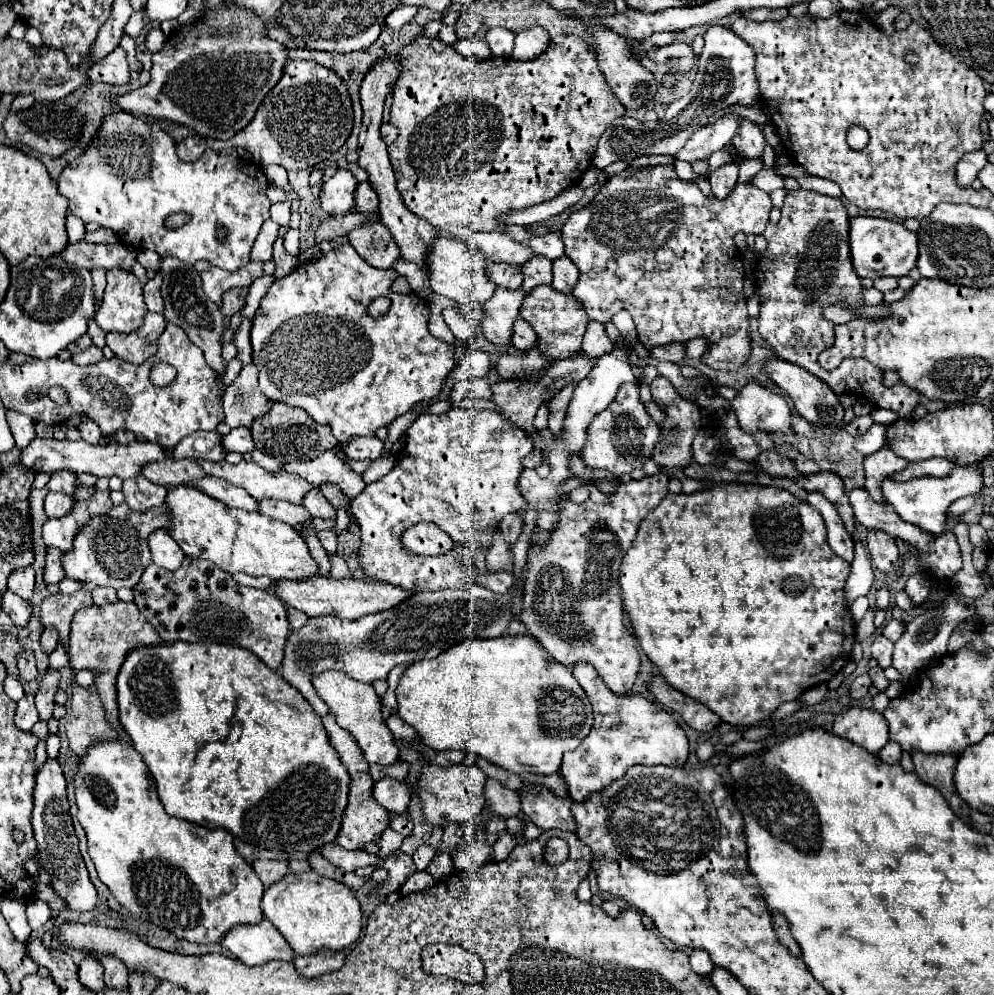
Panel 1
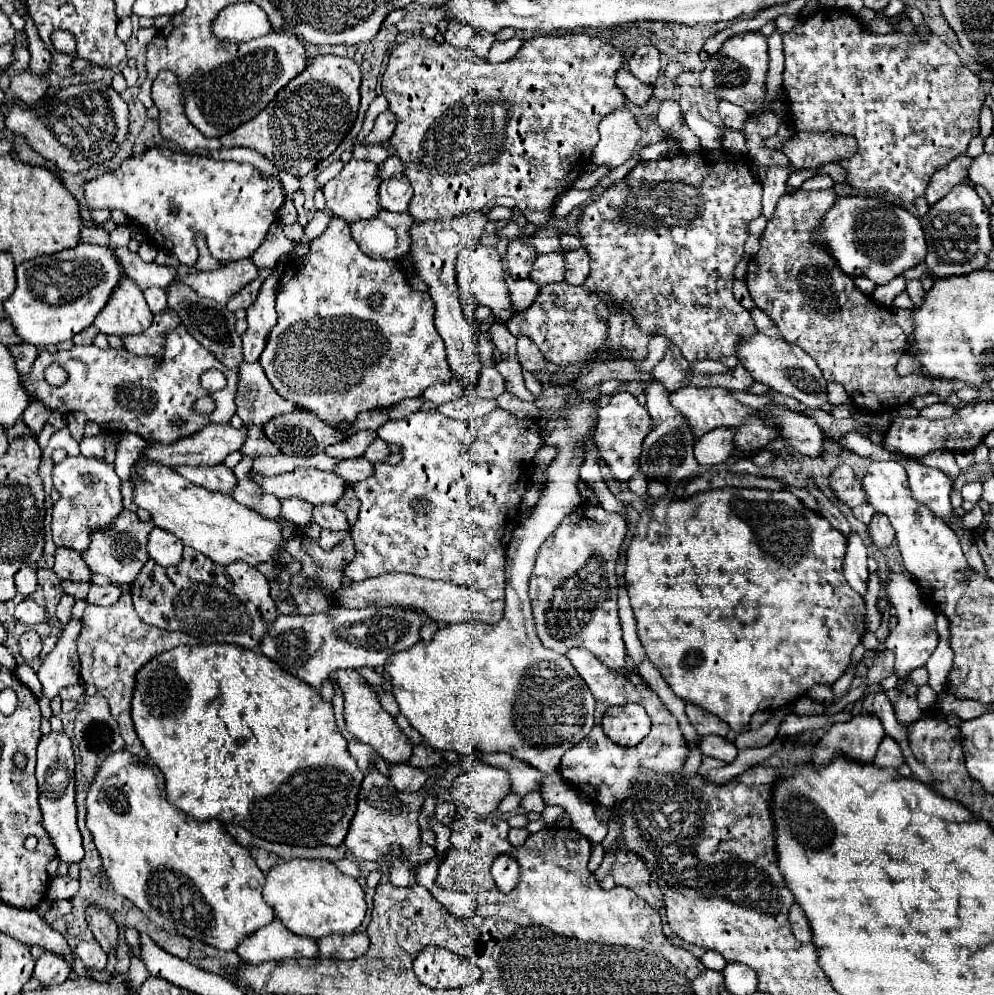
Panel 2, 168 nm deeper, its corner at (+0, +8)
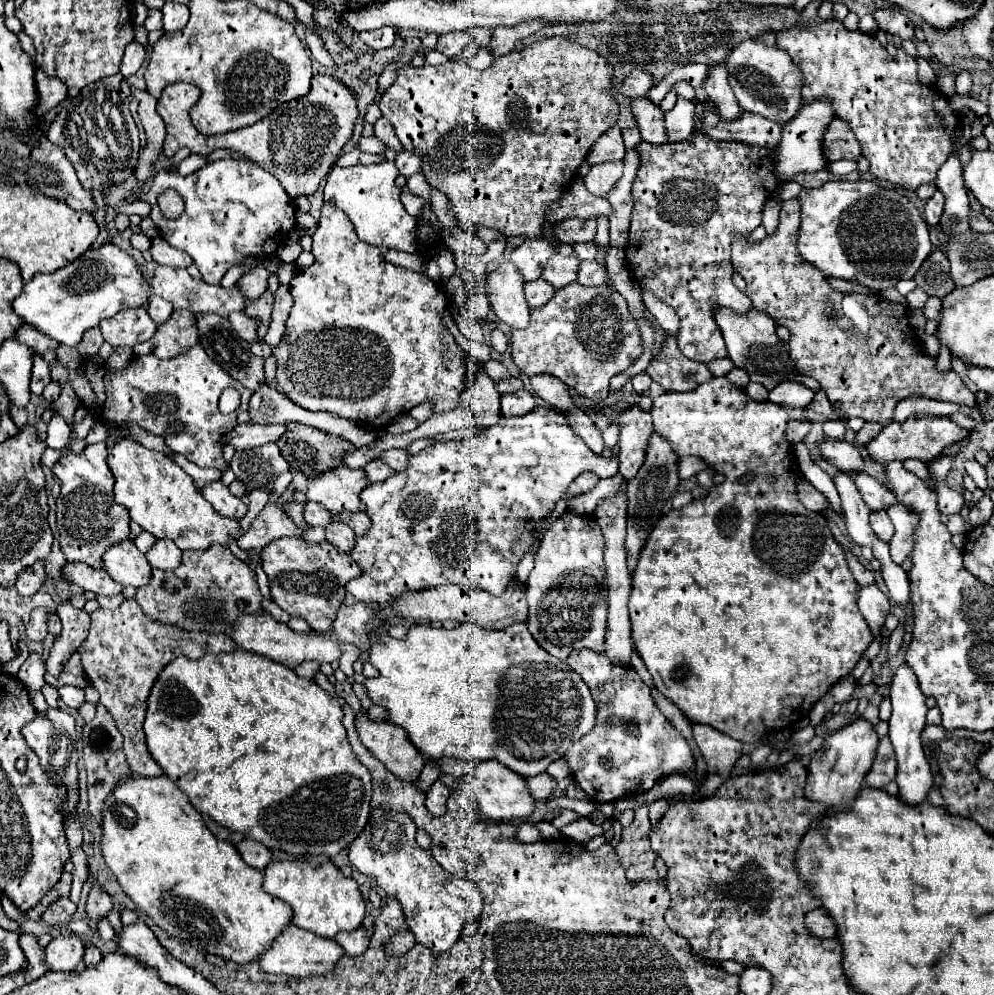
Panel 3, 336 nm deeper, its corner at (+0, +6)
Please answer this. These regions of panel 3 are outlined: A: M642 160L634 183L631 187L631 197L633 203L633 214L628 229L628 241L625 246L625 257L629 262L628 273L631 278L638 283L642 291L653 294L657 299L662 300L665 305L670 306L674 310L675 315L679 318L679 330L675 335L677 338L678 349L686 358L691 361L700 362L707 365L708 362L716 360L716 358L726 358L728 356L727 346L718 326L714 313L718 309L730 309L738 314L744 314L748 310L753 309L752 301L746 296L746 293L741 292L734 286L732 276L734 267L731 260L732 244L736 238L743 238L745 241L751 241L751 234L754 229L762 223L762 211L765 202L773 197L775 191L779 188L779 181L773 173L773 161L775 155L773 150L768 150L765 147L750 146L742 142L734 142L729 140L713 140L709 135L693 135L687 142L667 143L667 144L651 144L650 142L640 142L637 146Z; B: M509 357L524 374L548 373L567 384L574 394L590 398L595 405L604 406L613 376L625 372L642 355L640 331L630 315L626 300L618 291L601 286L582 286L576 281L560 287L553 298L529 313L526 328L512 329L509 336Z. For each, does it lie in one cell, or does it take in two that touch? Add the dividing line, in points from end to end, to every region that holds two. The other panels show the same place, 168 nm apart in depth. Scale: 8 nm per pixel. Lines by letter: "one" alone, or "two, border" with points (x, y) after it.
A: one
B: one

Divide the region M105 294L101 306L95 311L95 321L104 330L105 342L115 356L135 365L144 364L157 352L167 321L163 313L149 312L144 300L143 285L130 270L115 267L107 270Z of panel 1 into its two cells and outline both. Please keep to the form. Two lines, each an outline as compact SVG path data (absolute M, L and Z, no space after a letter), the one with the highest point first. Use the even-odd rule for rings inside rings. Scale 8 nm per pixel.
M115 267L107 271L106 290L99 310L95 311L95 321L105 333L134 332L134 330L141 328L144 316L149 312L144 300L142 282L130 270Z
M148 312L144 316L141 328L134 332L108 332L105 335L105 346L125 362L144 364L157 352L166 325L163 313Z

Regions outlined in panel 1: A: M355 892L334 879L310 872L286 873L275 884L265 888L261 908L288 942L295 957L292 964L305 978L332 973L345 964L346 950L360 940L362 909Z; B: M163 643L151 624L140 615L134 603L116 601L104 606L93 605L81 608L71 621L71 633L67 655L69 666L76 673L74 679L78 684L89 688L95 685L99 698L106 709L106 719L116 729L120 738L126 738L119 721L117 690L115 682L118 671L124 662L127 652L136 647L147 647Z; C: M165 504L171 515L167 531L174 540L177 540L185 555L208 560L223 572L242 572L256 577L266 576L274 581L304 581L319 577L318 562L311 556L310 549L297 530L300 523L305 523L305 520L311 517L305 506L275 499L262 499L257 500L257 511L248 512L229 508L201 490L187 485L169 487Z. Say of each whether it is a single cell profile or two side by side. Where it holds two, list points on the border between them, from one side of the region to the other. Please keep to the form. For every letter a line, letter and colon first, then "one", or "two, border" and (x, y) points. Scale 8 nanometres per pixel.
A: two, border (345, 951), (320, 950), (306, 955), (295, 956)
B: two, border (76, 673), (83, 668), (93, 670), (96, 673), (93, 684)
C: two, border (256, 511), (289, 523), (296, 529)

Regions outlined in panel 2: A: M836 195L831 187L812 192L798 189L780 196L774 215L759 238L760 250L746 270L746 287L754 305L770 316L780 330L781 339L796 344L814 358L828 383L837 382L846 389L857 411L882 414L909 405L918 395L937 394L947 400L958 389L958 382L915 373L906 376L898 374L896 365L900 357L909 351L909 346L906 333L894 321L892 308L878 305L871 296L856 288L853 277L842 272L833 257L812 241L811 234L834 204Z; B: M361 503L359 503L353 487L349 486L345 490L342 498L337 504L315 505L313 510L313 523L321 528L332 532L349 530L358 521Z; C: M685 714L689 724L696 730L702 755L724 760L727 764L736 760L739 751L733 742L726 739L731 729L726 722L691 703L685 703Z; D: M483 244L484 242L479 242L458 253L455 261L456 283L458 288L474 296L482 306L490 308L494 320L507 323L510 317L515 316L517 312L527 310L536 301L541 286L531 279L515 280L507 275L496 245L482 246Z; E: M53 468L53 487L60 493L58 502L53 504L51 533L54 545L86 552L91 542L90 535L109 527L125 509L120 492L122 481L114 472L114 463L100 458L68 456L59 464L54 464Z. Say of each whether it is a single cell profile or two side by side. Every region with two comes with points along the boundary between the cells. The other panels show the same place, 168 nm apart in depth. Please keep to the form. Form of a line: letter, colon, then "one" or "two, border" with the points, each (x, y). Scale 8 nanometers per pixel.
A: one
B: two, border (335, 504), (345, 515), (350, 526)
C: two, border (698, 736), (700, 734), (715, 734), (725, 738)
D: two, border (507, 275), (505, 278), (506, 287), (513, 306), (517, 311)
E: one

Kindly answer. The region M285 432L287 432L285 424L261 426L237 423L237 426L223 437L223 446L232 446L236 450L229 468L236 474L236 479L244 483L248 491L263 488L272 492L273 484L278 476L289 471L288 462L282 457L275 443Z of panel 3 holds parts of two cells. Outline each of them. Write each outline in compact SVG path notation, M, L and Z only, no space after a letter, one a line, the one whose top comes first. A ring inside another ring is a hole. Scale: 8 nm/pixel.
M237 423L229 433L223 437L223 446L232 446L241 451L256 446L263 446L268 442L277 442L287 432L285 424L261 426L252 423Z
M275 442L236 451L231 460L229 468L248 491L263 488L272 492L278 476L289 471L288 462Z

